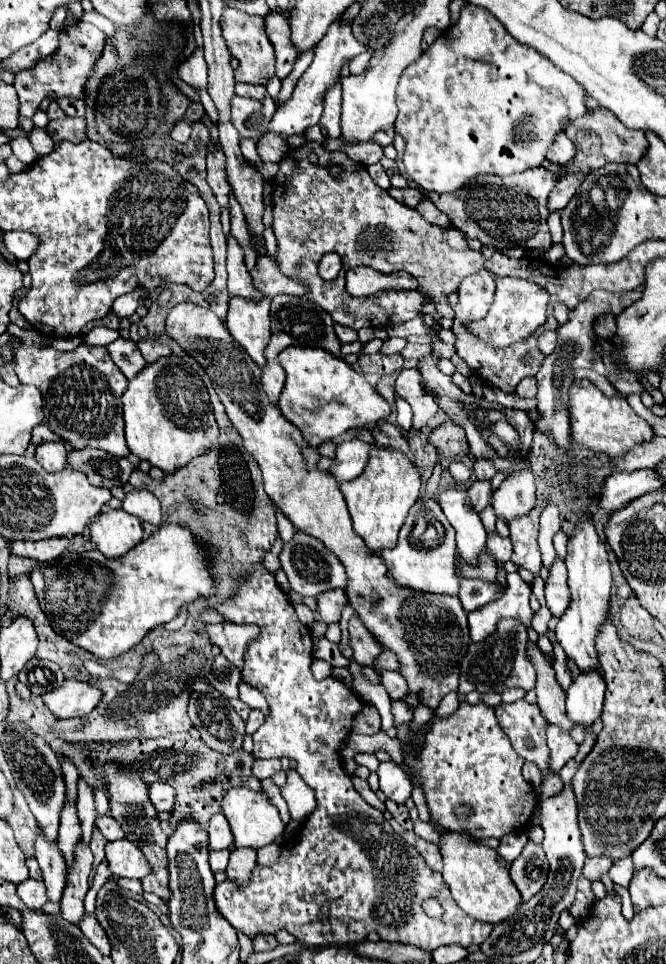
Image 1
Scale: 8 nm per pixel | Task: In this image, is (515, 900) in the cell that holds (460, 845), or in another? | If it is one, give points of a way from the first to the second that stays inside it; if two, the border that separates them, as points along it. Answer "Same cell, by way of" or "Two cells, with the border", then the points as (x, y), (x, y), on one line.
Same cell, by way of (488, 864)

